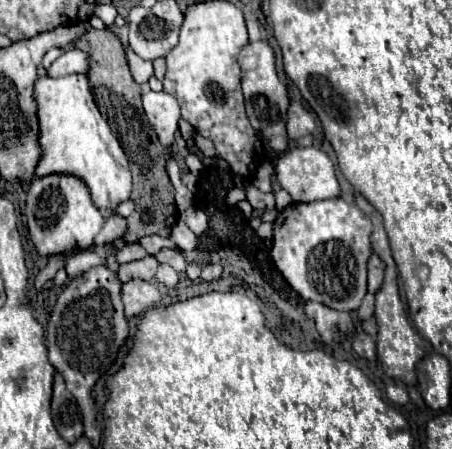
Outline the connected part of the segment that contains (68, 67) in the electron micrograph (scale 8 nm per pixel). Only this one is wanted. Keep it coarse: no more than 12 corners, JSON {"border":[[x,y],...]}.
{"border":[[73,48],[59,56],[47,76],[87,72],[87,54]]}

